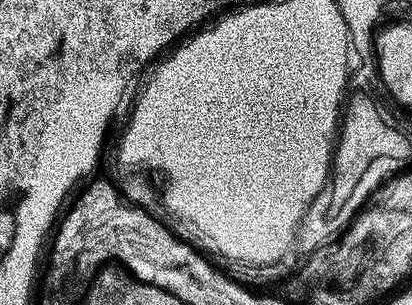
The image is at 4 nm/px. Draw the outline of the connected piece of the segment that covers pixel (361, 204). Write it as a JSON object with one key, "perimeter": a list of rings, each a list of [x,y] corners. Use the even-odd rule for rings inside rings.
{"perimeter":[[[340,16],[340,22],[344,22],[344,86],[340,88],[340,98],[336,98],[336,102],[328,102],[328,106],[336,106],[336,114],[332,114],[332,118],[336,118],[336,122],[332,122],[332,142],[328,142],[328,166],[324,166],[324,182],[320,182],[320,190],[316,190],[316,194],[308,198],[304,214],[296,218],[296,230],[292,230],[292,246],[288,246],[288,242],[268,242],[268,250],[264,250],[264,254],[268,254],[268,262],[244,262],[240,254],[236,254],[236,258],[228,258],[228,254],[220,254],[216,246],[204,248],[204,259],[212,263],[215,270],[220,270],[222,276],[235,278],[240,286],[275,287],[276,280],[285,278],[308,254],[322,252],[325,246],[331,246],[348,229],[348,223],[353,222],[356,215],[364,211],[366,199],[364,186],[360,186],[360,174],[356,174],[356,170],[340,170],[340,174],[336,174],[336,162],[340,162],[340,146],[344,146],[344,130],[348,130],[352,106],[360,106],[360,102],[356,102],[356,86],[361,86],[366,80],[366,58],[356,52],[352,22],[348,22],[346,16]],[[272,246],[276,246],[276,254],[280,254],[280,258],[272,258]],[[280,246],[284,246],[284,250],[280,250]]]}

